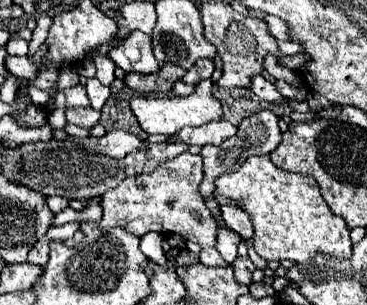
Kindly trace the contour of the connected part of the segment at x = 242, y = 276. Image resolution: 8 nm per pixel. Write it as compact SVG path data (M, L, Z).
M237 257L233 263L233 269L235 269L235 279L239 283L243 283L243 285L251 283L251 273L255 271L255 265L249 257Z

